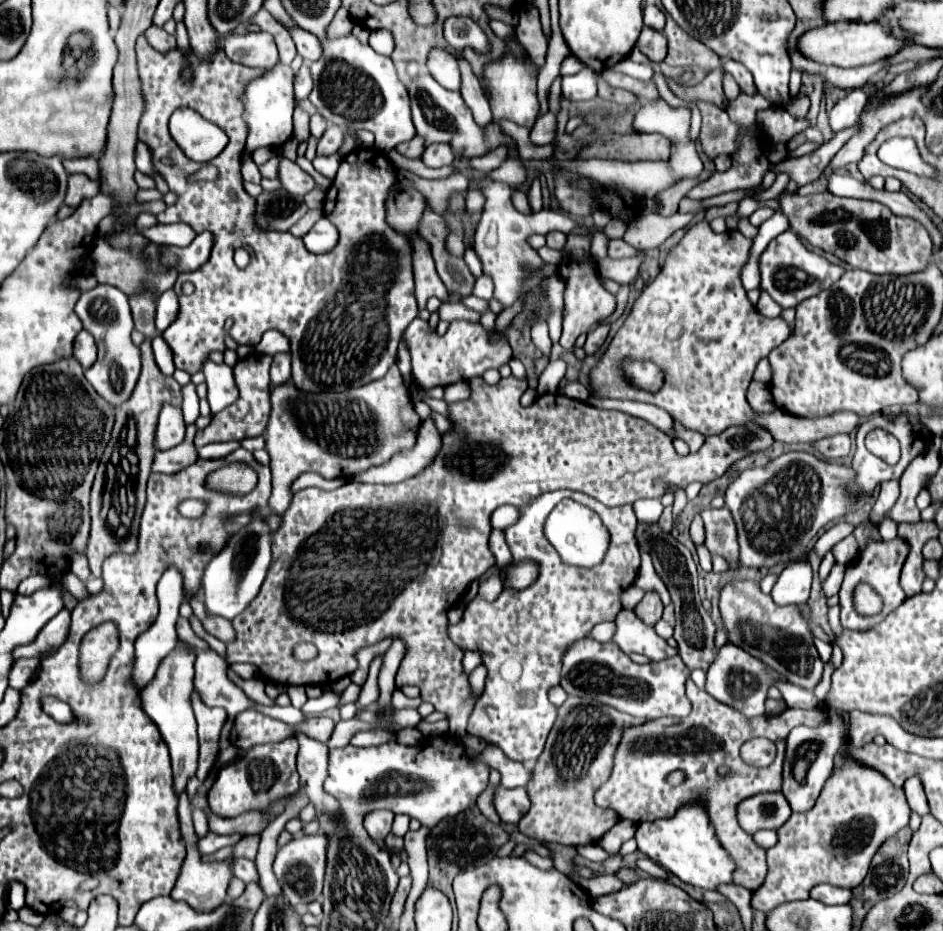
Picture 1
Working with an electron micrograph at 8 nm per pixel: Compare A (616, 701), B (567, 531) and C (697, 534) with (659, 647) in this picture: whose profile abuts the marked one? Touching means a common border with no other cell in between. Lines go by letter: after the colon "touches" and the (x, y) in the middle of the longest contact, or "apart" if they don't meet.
A: touches (619, 647)
B: apart
C: apart

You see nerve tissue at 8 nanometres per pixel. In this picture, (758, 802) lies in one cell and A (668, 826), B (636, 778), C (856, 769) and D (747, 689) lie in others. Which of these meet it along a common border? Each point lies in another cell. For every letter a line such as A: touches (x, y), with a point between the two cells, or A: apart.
A: apart
B: touches (742, 800)
C: touches (785, 821)
D: apart

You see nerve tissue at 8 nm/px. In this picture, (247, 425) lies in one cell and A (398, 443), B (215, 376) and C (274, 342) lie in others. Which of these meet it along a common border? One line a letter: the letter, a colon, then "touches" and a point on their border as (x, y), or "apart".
A: touches (270, 411)
B: touches (237, 397)
C: touches (263, 353)

